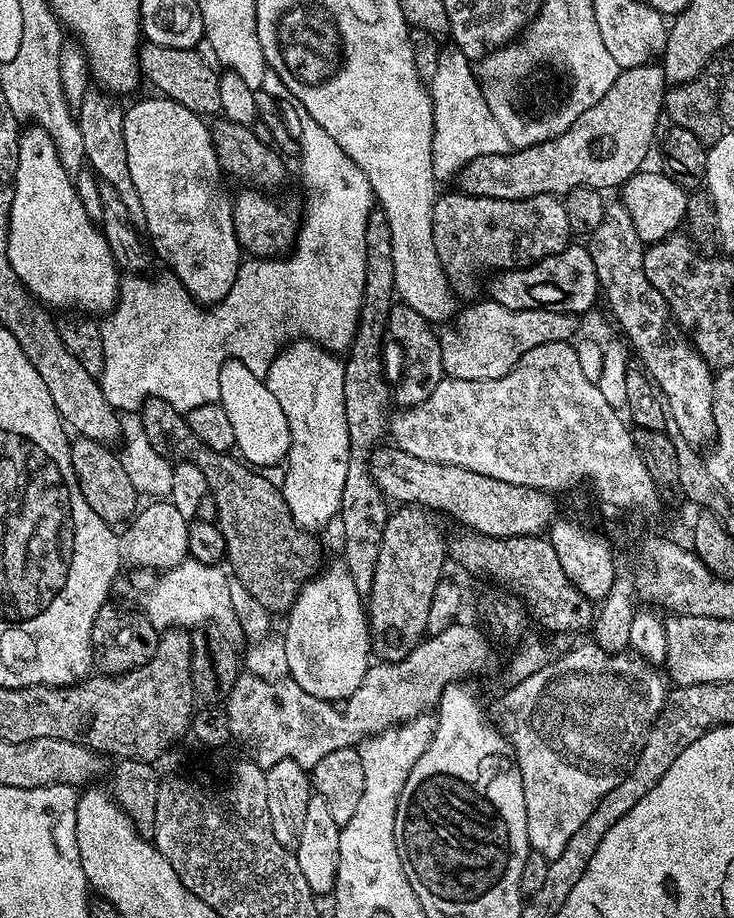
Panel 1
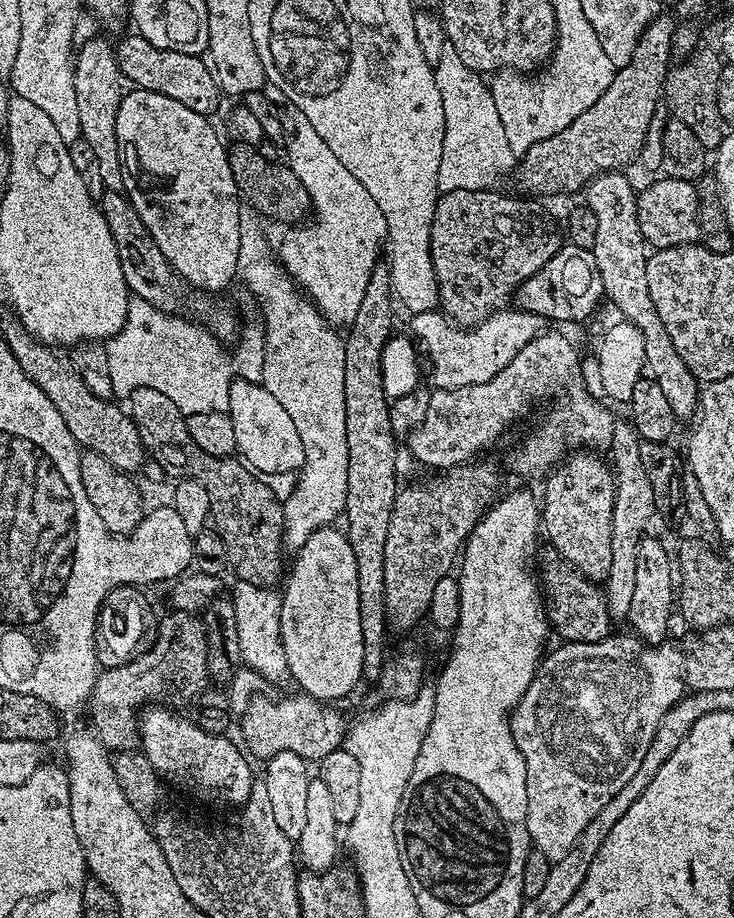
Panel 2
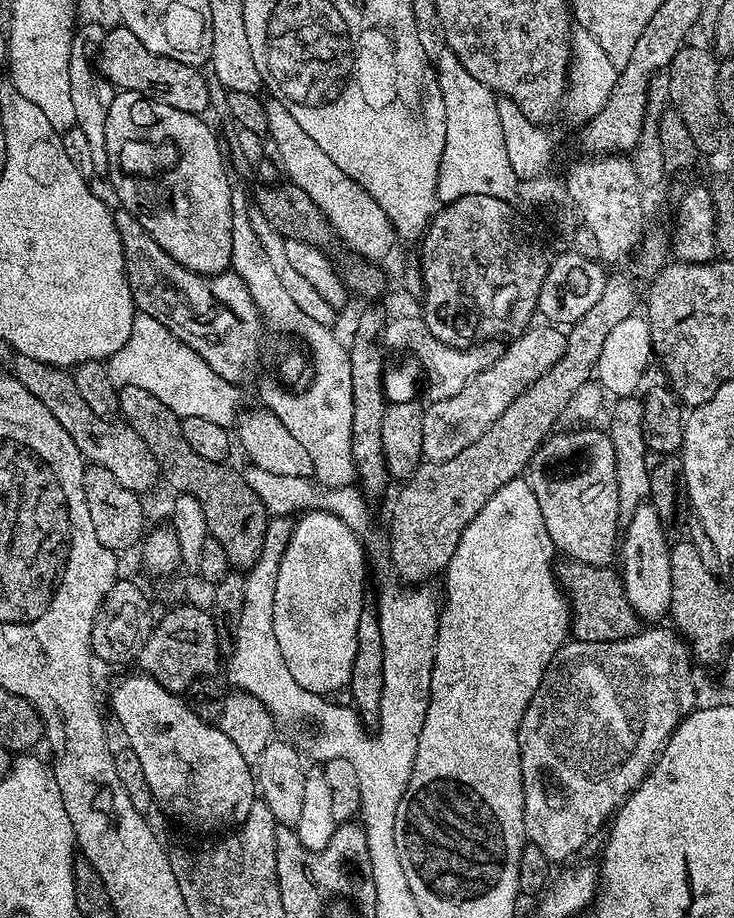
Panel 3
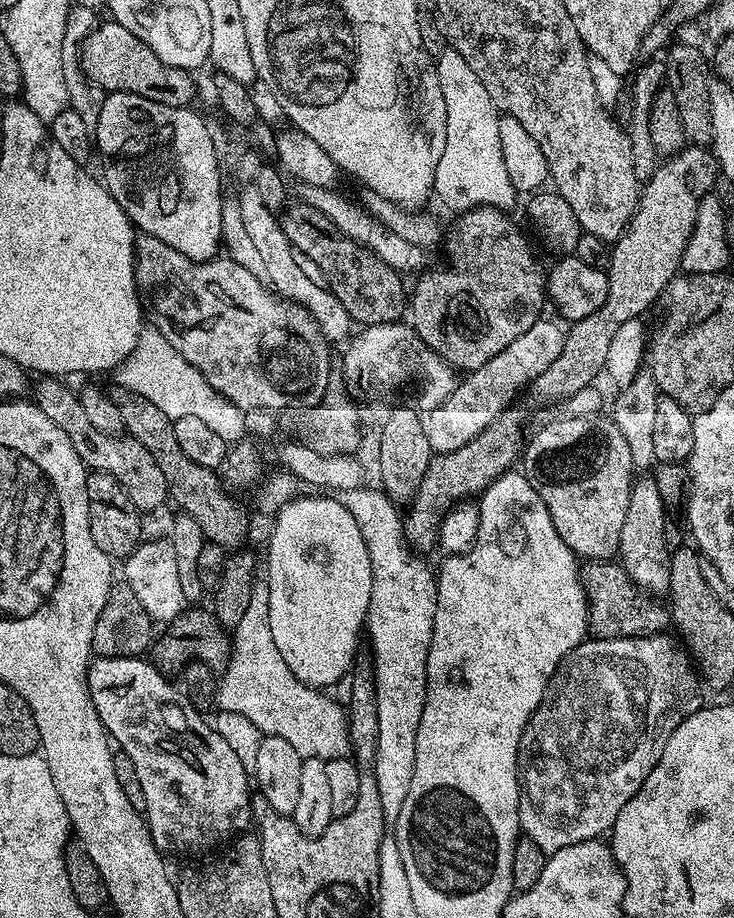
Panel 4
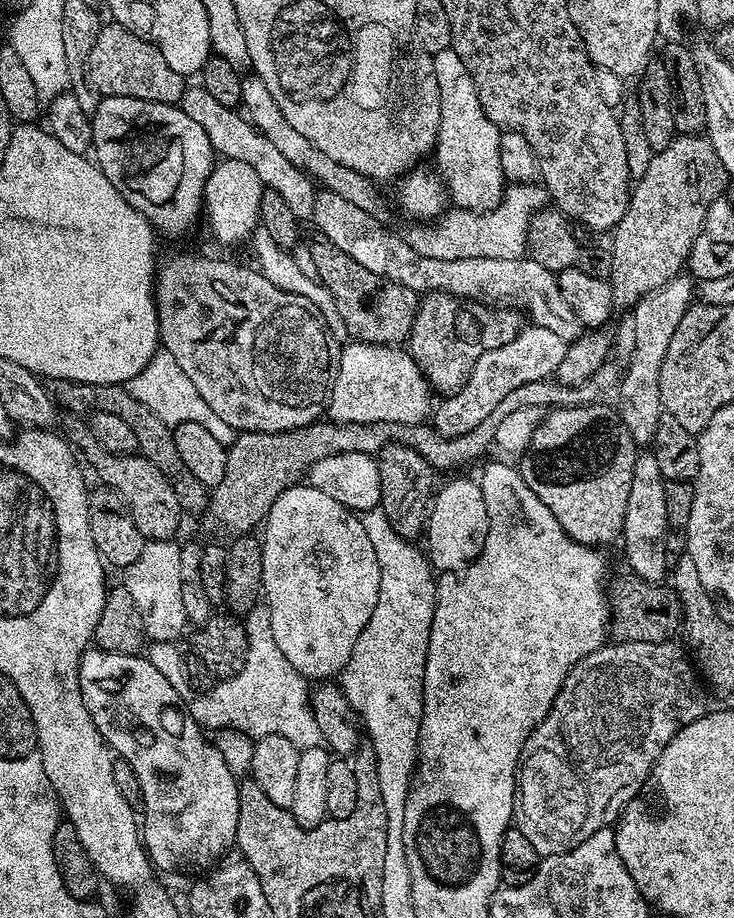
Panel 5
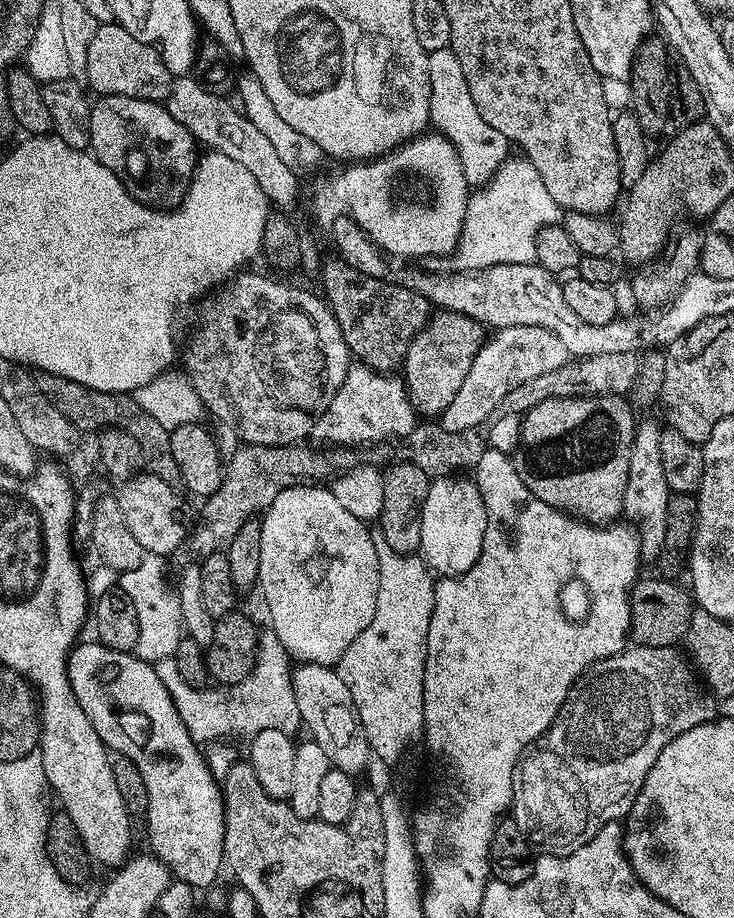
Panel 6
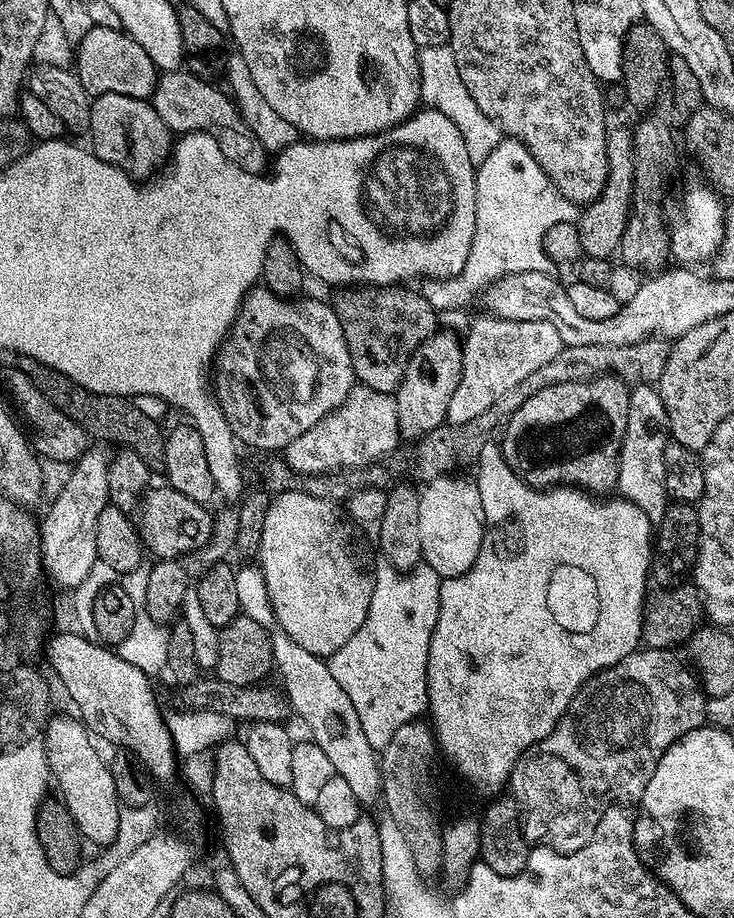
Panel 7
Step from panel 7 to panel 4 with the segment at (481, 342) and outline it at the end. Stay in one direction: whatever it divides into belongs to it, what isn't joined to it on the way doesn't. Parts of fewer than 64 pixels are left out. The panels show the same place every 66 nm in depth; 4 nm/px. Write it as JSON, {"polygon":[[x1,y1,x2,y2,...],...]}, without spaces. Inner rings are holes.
{"polygon":[[537,320,534,326,530,326,530,330,526,330,526,334,522,334,522,338,514,338,514,342,506,346,506,350,494,354,490,362,465,375,445,404,423,413,424,433,433,453,462,450,466,442,478,438,478,434,482,434,515,401,512,399,523,388,525,391,538,378,538,374,542,374,542,370,546,370,546,366,550,366,550,362,558,358,562,351,564,333,565,329,559,328,552,320]]}

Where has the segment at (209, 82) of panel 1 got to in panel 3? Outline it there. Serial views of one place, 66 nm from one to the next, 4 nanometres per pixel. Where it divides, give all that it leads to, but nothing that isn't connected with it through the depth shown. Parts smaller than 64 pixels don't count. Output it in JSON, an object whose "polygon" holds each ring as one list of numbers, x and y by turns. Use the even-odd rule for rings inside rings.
{"polygon":[[109,27,98,44,100,75,108,79,117,90,137,92,152,100,166,102,166,106,174,106,174,110,204,114,212,100,212,92,208,89,209,77,204,77,197,65,154,54,154,50,146,50,146,46,134,38,129,28,115,27]]}

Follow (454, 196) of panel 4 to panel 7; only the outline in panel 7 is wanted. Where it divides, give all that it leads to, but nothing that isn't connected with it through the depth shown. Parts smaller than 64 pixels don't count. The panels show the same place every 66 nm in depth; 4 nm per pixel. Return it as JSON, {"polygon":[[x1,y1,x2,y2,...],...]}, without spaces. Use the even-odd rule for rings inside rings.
{"polygon":[[448,44,419,49,418,55,420,57,418,70,420,71,421,101,427,107,437,108,439,112,446,114,446,118,450,118,450,122,454,122,454,126,458,128,458,134,462,134,462,142,466,142,466,150,472,161,481,162,502,139,500,127,494,122,490,122,490,118,486,118,486,114,482,114,482,110,478,110,478,102,474,102,474,98,470,98,470,90,466,90,466,82,462,82,462,74,458,74,458,62,454,62,454,54]]}

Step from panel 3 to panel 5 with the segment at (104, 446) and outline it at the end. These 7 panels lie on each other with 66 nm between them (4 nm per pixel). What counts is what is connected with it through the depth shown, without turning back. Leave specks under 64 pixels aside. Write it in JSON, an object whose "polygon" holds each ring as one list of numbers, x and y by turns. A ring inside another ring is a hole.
{"polygon":[[72,418,68,424,66,436,79,449,82,456,82,451,84,451,83,459,86,464,86,459,88,459,89,466,96,471,96,476,100,479,97,481,101,485,113,488,124,499,130,518,134,518,134,526,138,526,145,541,166,540,176,536,176,527,180,524,182,509,166,474,162,474,158,466,154,466,145,456,139,454,116,456,108,452,92,437,92,431,88,428,87,423,80,418]]}

